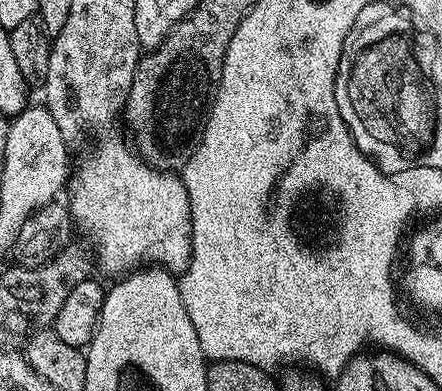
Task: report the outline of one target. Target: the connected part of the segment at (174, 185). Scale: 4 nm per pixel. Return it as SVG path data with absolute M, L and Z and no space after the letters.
M102 151L79 169L69 188L73 226L86 230L98 250L97 266L113 277L121 277L143 265L157 265L171 273L181 273L189 265L192 253L186 187L175 172L173 175L170 171L157 171L134 155L128 151Z

